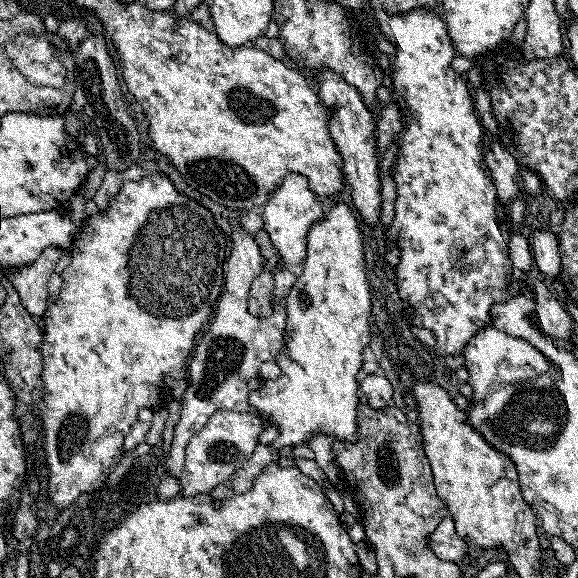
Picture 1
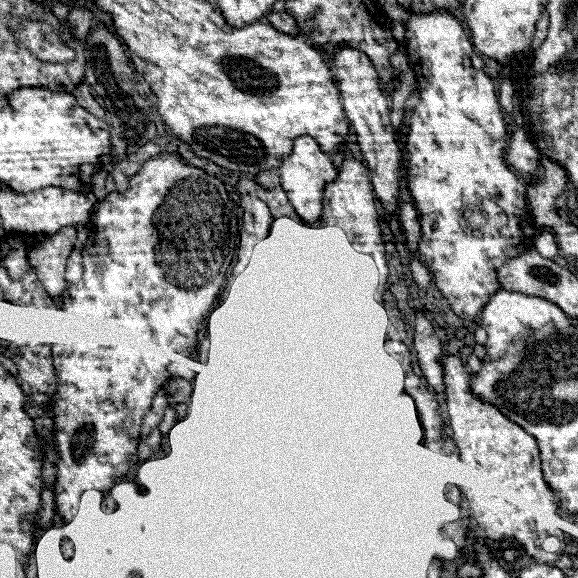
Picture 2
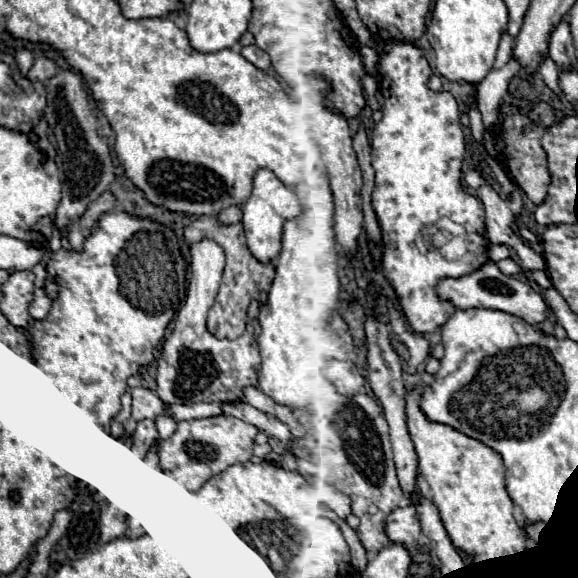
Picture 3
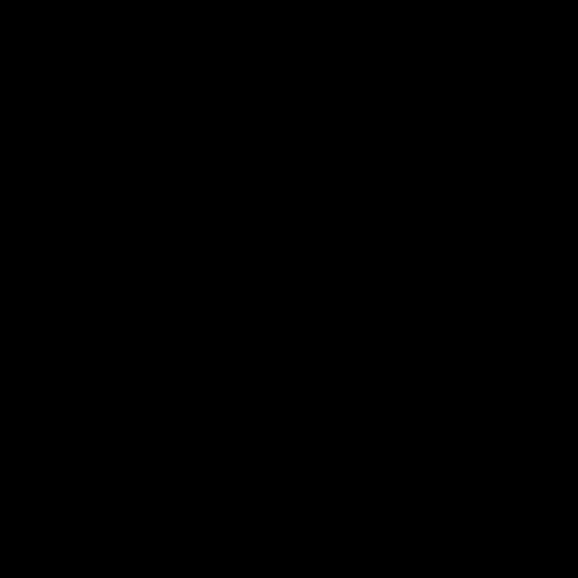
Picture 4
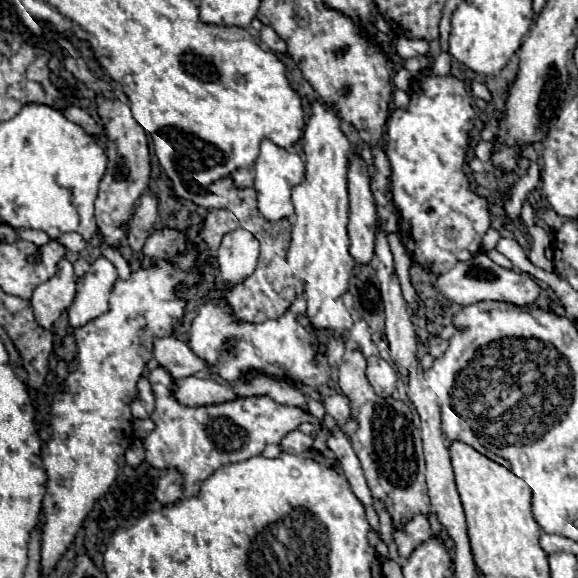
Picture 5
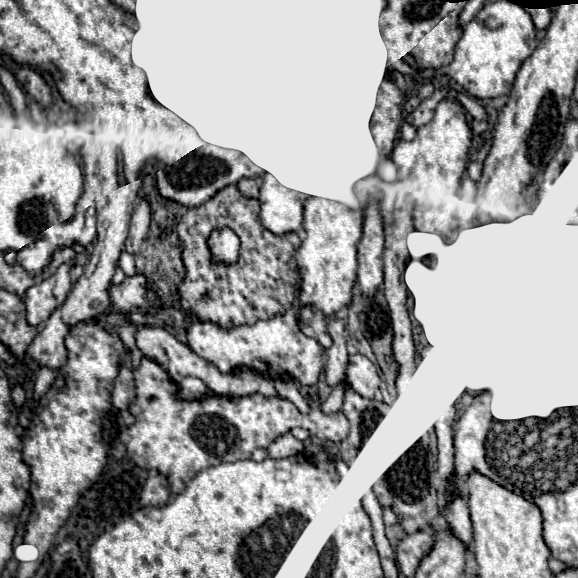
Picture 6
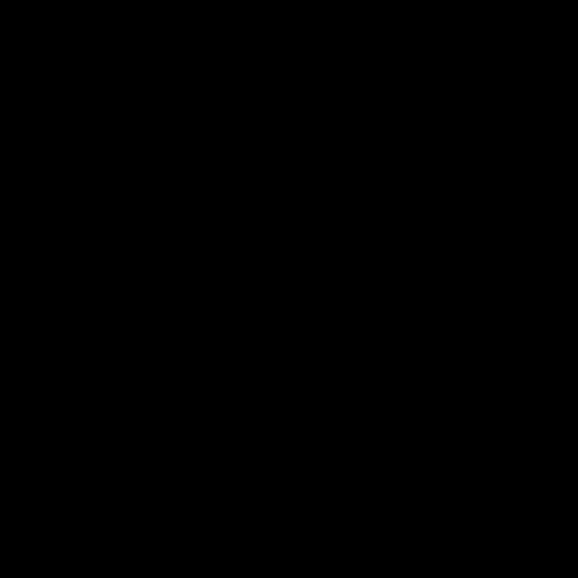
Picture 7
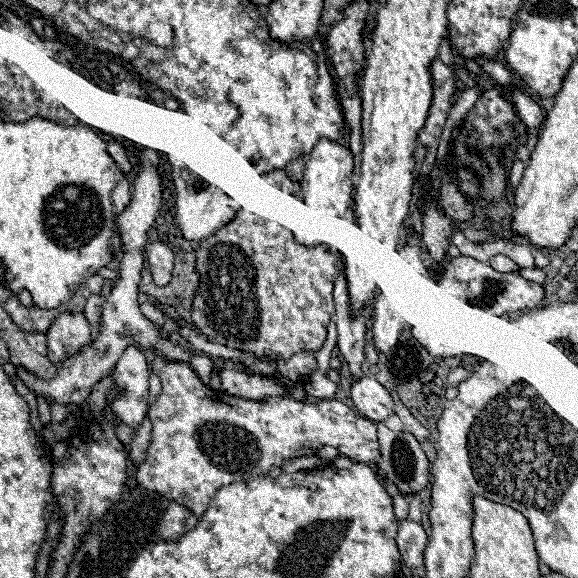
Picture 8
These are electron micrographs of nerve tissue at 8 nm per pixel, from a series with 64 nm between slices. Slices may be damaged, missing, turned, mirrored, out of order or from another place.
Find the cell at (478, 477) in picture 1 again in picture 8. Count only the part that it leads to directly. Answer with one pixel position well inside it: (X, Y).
(505, 575)

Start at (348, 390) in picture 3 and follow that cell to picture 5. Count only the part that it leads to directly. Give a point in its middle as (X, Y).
(381, 375)

